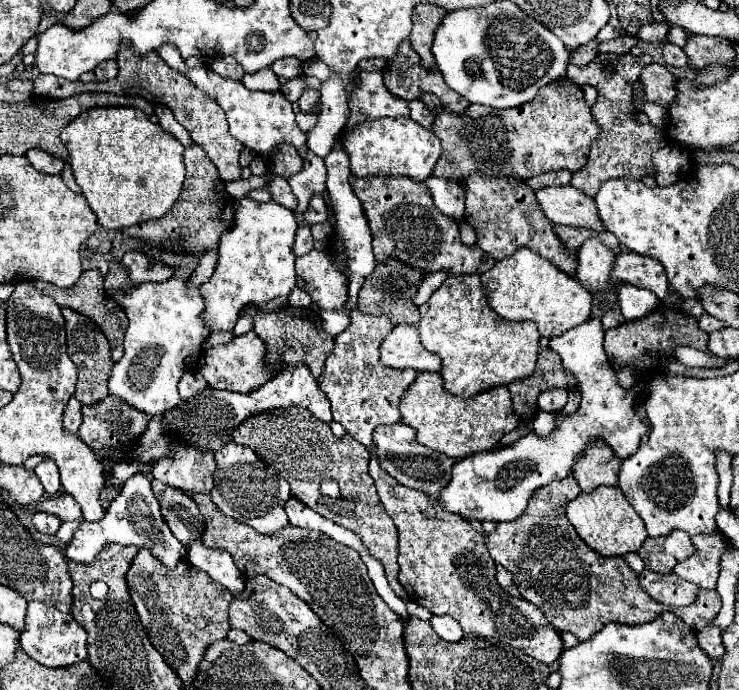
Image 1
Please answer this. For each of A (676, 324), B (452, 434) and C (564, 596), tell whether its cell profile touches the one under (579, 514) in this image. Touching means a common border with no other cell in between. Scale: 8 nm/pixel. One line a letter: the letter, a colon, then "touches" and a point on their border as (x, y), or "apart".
A: apart
B: apart
C: touches (580, 536)

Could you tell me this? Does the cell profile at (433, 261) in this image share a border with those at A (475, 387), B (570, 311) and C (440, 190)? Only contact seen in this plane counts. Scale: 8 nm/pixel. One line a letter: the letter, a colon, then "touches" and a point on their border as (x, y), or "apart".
A: touches (465, 273)
B: touches (489, 269)
C: touches (434, 202)

